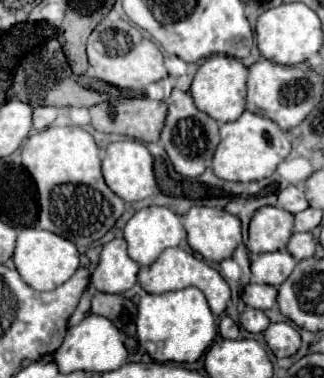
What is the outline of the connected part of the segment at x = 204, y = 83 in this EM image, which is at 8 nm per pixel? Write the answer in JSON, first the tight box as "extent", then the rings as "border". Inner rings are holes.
{"extent":[191,56,247,122],"border":[[[211,56],[207,58],[191,84],[191,96],[201,112],[213,116],[217,122],[233,122],[245,110],[245,82],[247,82],[247,68],[231,56]]]}

